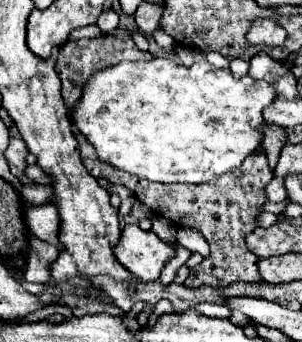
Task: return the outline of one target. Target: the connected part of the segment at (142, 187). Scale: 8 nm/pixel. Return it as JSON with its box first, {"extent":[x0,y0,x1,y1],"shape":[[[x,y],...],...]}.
{"extent":[74,131,272,287],"shape":[[[74,131],[74,135],[80,143],[82,163],[92,177],[108,179],[110,183],[120,183],[128,187],[136,195],[136,199],[142,201],[156,217],[164,217],[166,221],[176,223],[178,227],[194,227],[206,237],[206,241],[210,243],[210,255],[190,271],[188,281],[184,281],[186,287],[202,287],[202,285],[228,287],[232,283],[264,283],[264,279],[258,273],[258,257],[244,245],[244,235],[258,227],[256,219],[264,205],[264,187],[272,179],[272,171],[262,153],[252,153],[244,159],[244,163],[250,163],[250,173],[246,171],[248,165],[242,165],[236,173],[226,173],[220,179],[202,185],[186,185],[186,183],[164,185],[164,183],[140,181],[130,173],[114,171],[110,165],[98,161],[96,151],[82,133]]]}

